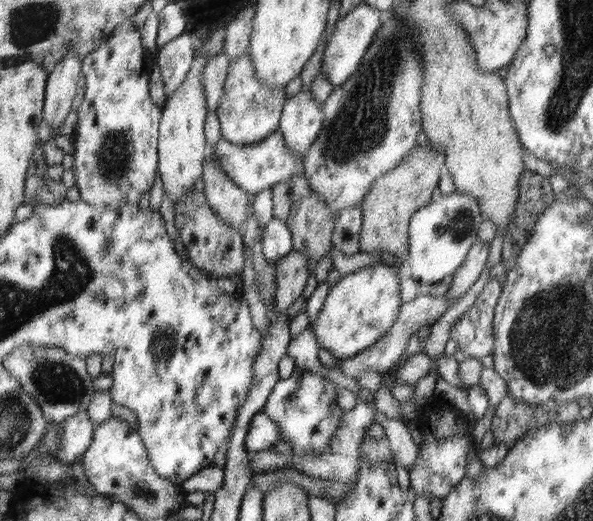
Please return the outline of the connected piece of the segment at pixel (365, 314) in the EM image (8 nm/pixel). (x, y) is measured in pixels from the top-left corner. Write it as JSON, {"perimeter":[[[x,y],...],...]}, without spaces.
{"perimeter":[[[376,262],[366,268],[342,276],[330,289],[328,297],[312,323],[320,347],[326,348],[338,360],[354,357],[378,343],[396,323],[403,307],[400,265]]]}

